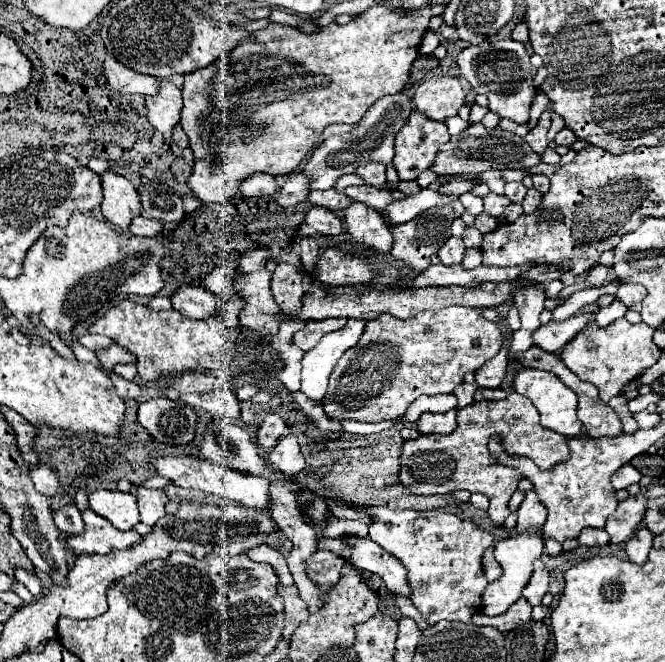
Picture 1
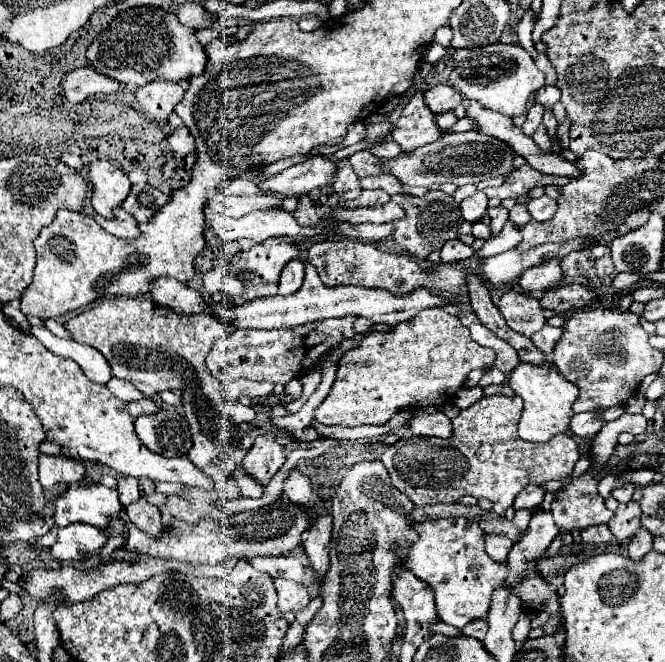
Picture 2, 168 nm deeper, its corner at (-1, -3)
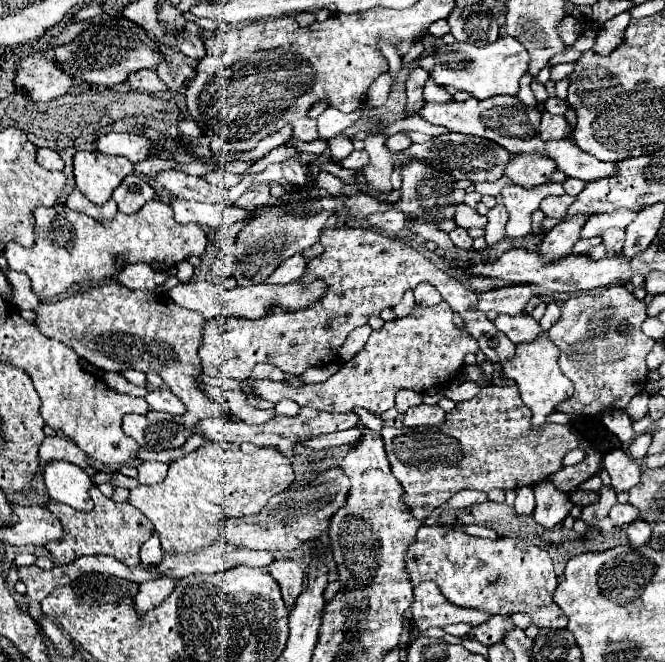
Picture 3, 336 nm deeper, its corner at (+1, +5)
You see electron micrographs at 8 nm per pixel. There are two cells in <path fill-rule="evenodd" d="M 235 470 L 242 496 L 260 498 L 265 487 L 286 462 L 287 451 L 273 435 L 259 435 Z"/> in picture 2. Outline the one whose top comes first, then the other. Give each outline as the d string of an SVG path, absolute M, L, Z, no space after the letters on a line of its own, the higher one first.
M271 434L255 437L255 441L251 447L252 448L246 453L246 456L244 456L238 468L243 470L244 475L253 478L257 485L266 487L278 470L282 468L284 462L286 462L287 451L284 449L285 446L278 444L277 439Z
M236 468L235 470L235 479L236 483L238 483L238 487L240 487L240 491L242 496L248 498L260 498L263 496L265 487L261 487L261 485L257 485L253 478L250 478L248 475L244 475L243 470Z

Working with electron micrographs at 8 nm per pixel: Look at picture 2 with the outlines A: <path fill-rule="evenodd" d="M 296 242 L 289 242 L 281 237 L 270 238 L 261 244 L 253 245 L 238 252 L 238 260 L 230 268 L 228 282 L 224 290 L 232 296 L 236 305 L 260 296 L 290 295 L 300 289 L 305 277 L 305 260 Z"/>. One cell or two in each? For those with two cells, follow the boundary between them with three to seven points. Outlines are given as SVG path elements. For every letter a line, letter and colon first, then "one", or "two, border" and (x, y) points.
A: two, border (301, 258), (296, 257), (292, 259), (281, 270), (276, 287), (279, 292)

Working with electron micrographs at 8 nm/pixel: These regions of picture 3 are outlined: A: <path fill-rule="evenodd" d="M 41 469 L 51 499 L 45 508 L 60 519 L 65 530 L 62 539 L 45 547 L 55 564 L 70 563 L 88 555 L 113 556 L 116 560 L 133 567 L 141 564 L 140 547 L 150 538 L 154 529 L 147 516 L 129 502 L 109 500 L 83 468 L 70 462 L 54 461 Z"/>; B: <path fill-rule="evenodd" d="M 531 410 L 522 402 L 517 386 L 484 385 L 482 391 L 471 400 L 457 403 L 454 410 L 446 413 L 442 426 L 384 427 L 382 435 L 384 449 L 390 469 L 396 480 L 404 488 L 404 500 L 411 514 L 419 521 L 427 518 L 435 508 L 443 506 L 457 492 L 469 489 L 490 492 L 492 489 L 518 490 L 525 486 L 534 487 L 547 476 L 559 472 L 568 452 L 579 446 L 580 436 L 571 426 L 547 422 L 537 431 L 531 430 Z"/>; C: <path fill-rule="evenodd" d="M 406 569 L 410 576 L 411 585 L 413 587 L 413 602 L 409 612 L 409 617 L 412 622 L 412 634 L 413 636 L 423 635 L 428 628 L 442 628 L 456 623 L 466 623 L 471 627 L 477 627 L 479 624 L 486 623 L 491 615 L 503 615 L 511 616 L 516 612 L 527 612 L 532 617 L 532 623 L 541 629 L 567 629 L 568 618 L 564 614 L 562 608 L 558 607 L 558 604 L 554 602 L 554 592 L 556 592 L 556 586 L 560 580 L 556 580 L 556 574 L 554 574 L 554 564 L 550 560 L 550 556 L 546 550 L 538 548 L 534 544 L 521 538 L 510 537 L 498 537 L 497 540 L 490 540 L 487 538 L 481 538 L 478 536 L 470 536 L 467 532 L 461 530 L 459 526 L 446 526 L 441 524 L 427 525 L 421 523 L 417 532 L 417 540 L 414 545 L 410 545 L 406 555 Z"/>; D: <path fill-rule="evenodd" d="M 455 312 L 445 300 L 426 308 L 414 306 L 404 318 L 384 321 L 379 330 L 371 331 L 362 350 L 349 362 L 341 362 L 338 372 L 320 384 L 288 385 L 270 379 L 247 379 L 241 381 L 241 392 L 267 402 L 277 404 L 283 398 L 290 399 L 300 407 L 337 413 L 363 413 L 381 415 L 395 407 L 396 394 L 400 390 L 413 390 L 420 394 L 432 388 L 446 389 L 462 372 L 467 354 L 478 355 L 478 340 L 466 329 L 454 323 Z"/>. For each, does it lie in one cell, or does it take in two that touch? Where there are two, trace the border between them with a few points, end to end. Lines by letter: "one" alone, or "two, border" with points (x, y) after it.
A: two, border (96, 487), (93, 486), (88, 493), (93, 501), (89, 511), (51, 501)
B: one
C: two, border (413, 587), (421, 581), (432, 580), (440, 592), (455, 605), (481, 609), (490, 615)
D: one

